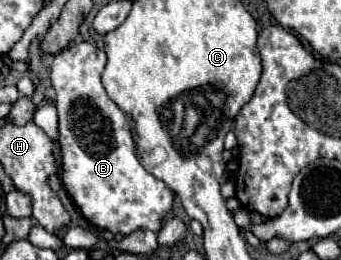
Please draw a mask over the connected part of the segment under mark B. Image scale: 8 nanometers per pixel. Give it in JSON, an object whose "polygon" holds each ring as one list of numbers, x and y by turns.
{"polygon":[[88,42,72,44,54,56,50,78,56,90,56,106,58,106,58,144,62,152,62,184,90,224,110,230,112,234,120,232,124,236,128,236,134,230,158,232,162,228,164,218,172,212,174,192,166,186,166,182,154,178,138,162,136,142,132,136,134,130,132,120,124,110,120,110,108,98,100,82,104,66,106,66,106,54]]}

